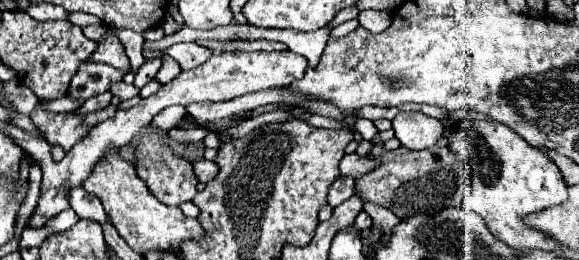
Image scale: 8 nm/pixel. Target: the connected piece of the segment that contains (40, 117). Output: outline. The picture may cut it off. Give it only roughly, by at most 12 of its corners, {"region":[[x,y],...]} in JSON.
{"region":[[41,106],[31,120],[49,144],[71,146],[89,132],[83,116],[53,114]]}

